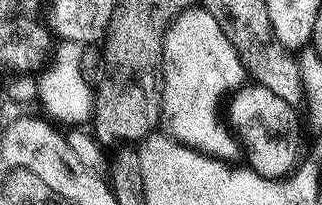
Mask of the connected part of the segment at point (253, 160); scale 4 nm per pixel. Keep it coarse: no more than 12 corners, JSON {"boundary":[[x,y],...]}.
{"boundary":[[258,84],[232,98],[227,125],[266,180],[299,162],[298,111]]}

